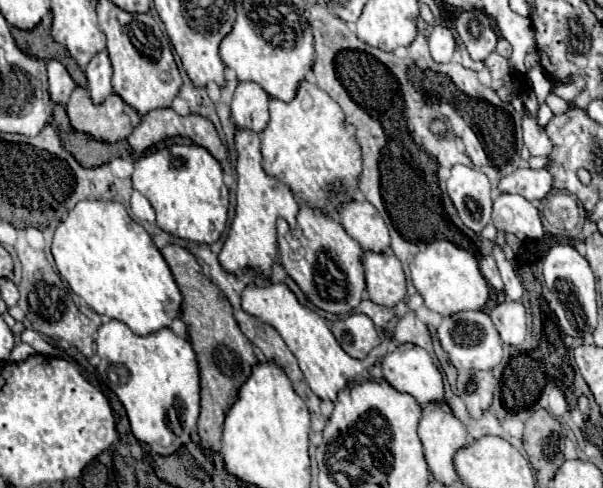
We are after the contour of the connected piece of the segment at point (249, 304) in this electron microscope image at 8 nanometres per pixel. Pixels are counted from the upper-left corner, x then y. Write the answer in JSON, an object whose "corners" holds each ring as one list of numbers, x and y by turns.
{"corners":[[248,285,242,293,242,309,250,315,260,317,264,323,270,323,280,337,284,339,284,343,288,345,288,349,294,353,294,357,298,359,298,365,310,385,310,389,320,397,326,399,330,403,336,403,338,393,356,377,362,377,367,369,383,359,387,353,392,352,396,346,391,340,392,329,396,326,400,316,394,315,392,321,388,324,387,331,383,332,382,341,378,347,374,348,365,359,358,360,350,357,348,353,342,351,342,347,338,345,338,341,334,339,328,323,318,317,314,311,310,311,308,307,300,305,298,299,294,297,294,293,286,287,286,285,266,285,266,287,254,287]]}

